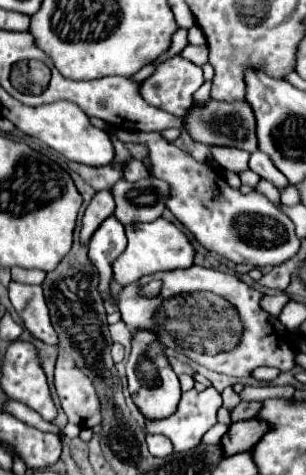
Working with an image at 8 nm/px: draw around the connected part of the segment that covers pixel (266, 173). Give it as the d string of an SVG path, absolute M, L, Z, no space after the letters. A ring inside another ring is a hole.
M257 150L257 152L251 154L249 168L251 168L255 174L259 174L261 178L269 180L277 190L283 190L283 188L289 186L289 180L273 166L273 162L269 160L269 156L265 156L261 150Z

